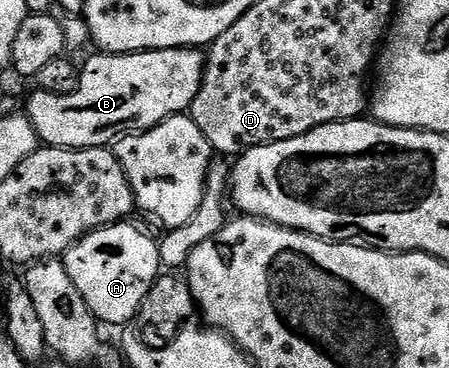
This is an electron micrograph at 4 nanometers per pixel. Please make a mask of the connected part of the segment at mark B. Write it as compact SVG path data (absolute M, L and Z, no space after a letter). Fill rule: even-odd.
M198 48L154 49L148 53L105 53L82 62L79 85L73 92L53 95L35 91L27 101L25 112L39 133L44 146L57 149L98 149L110 146L129 133L142 133L165 119L178 117L190 110L193 99L201 87L205 57Z

